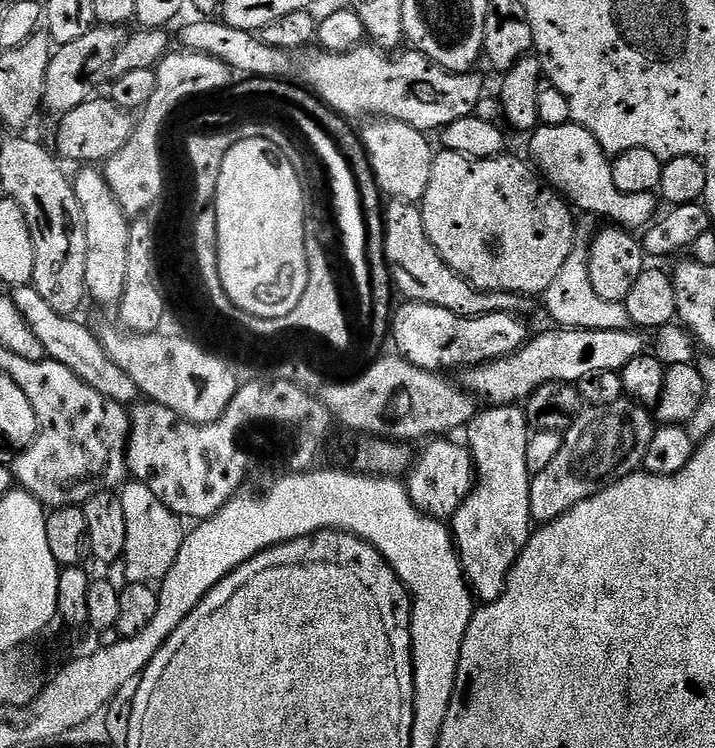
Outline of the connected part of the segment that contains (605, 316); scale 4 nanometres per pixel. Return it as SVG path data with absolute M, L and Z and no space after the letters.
M577 246L572 249L570 258L558 270L558 278L550 282L550 286L542 293L544 308L553 321L553 325L562 328L585 328L586 330L618 330L627 329L630 321L628 312L621 302L606 302L606 298L598 298L594 286L590 286L590 266L588 265L588 249Z

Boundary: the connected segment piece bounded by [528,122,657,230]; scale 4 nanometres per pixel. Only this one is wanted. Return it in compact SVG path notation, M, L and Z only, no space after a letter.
M571 122L562 126L540 126L531 133L530 139L532 141L528 148L532 151L531 163L573 209L581 208L584 212L609 216L616 223L613 225L624 230L643 229L653 223L657 215L657 197L651 192L622 194L612 181L612 160L609 153L590 130Z

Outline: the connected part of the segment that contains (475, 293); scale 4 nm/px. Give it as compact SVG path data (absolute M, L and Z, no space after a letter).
M395 198L389 199L387 203L388 209L384 212L384 260L405 301L442 306L459 316L485 316L491 312L525 314L531 310L533 301L524 294L484 292L459 276L430 242L419 203Z

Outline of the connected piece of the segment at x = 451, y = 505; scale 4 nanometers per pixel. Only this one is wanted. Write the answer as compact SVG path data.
M436 438L424 446L420 453L418 451L415 453L406 473L406 487L417 510L438 520L447 521L472 492L474 483L472 454L463 443L455 444L452 438Z

